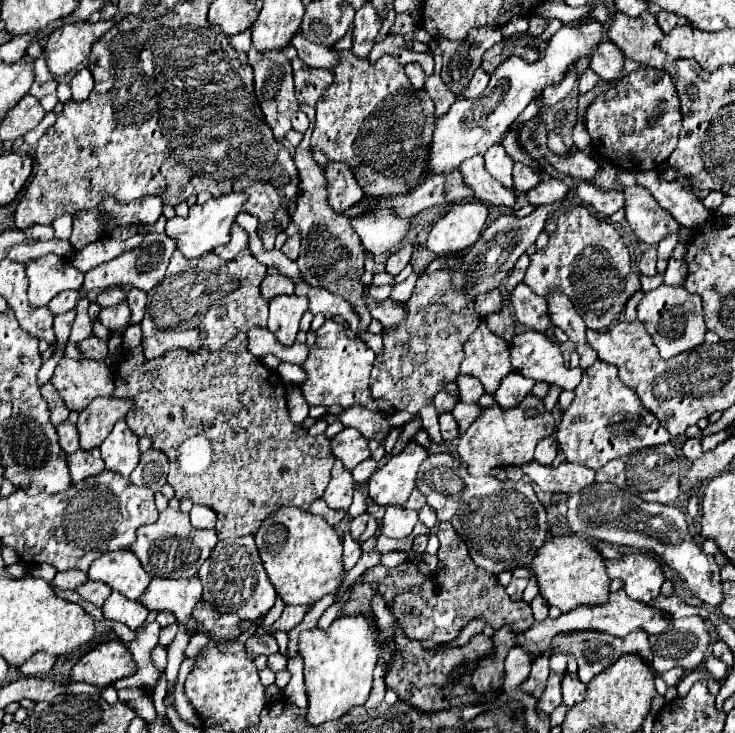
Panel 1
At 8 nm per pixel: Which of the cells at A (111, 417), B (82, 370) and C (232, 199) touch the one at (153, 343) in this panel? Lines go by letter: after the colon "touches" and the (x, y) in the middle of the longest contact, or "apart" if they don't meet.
A: apart
B: apart
C: touches (194, 257)

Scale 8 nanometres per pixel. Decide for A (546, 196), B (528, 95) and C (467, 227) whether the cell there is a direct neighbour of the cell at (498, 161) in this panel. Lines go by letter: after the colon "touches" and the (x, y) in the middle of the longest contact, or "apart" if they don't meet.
A: apart
B: touches (491, 146)
C: apart

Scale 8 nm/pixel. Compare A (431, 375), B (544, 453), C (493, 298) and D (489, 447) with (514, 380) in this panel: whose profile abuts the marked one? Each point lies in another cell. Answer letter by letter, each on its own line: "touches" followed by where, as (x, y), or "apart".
A: apart
B: apart
C: apart
D: touches (513, 406)

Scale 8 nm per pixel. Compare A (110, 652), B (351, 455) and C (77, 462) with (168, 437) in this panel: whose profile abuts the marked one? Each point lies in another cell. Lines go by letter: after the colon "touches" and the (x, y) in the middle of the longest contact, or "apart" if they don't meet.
A: apart
B: touches (331, 450)
C: apart

